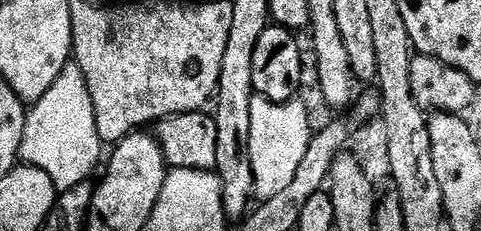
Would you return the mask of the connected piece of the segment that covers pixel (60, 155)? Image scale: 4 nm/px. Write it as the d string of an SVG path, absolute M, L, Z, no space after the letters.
M71 62L57 82L45 90L43 97L30 105L23 122L18 159L36 173L45 175L56 191L65 193L88 179L98 148L101 144L95 133L95 116L87 83L79 68Z

